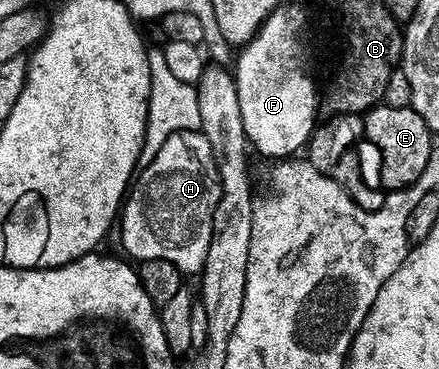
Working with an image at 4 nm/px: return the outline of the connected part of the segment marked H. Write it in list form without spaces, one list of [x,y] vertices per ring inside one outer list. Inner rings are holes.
[[[202,132],[195,133],[178,133],[172,134],[156,159],[152,161],[152,165],[147,170],[139,172],[136,180],[133,182],[132,188],[129,190],[128,196],[123,204],[120,214],[120,229],[122,225],[122,245],[131,253],[129,256],[135,262],[144,261],[167,261],[172,263],[184,275],[201,274],[206,268],[206,260],[208,259],[208,247],[212,247],[212,235],[214,234],[214,216],[216,215],[216,207],[220,203],[220,195],[222,194],[222,180],[218,178],[218,168],[214,162],[212,155],[212,143],[208,143],[208,139]]]

